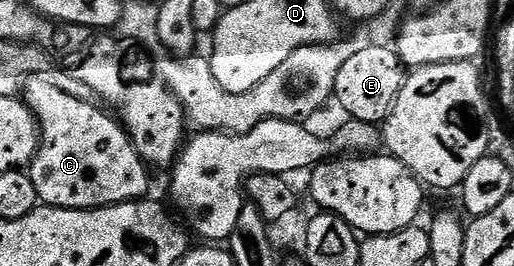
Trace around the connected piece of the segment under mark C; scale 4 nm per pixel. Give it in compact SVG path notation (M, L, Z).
M45 73L29 74L22 83L22 101L40 126L40 147L26 170L30 180L34 180L40 202L63 210L97 210L103 206L143 199L147 195L144 193L148 190L150 170L134 148L127 130L111 113L105 112L99 105L91 106L87 97L75 98L73 94L62 92L54 80L47 78Z

